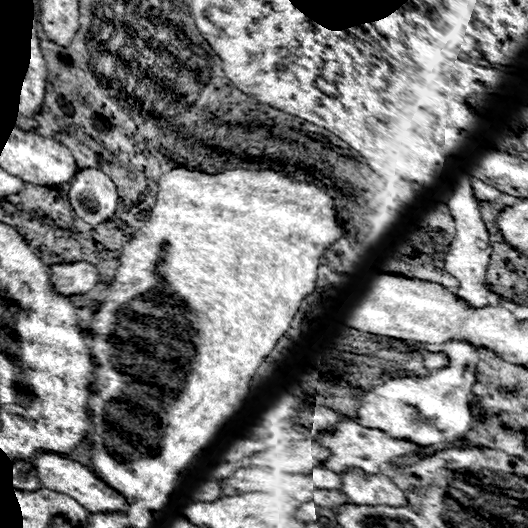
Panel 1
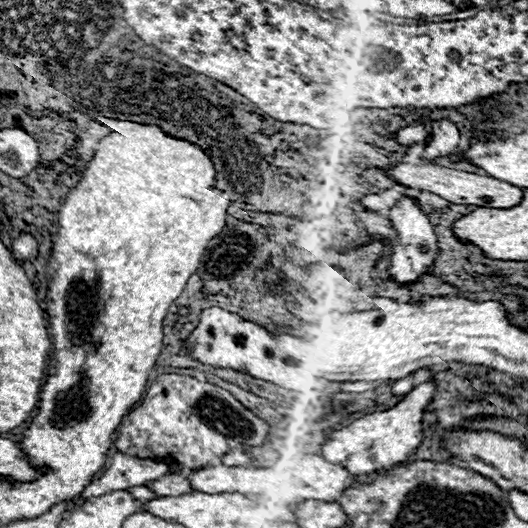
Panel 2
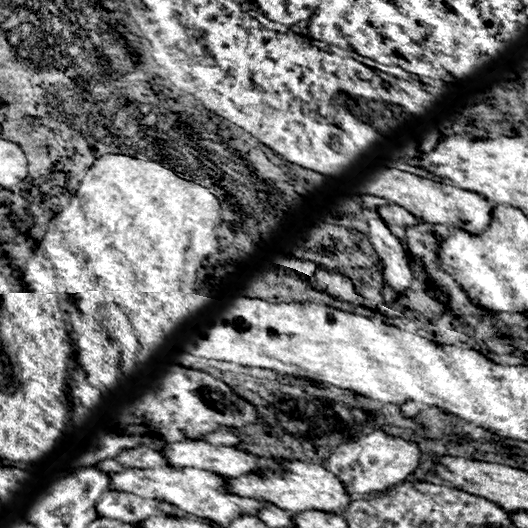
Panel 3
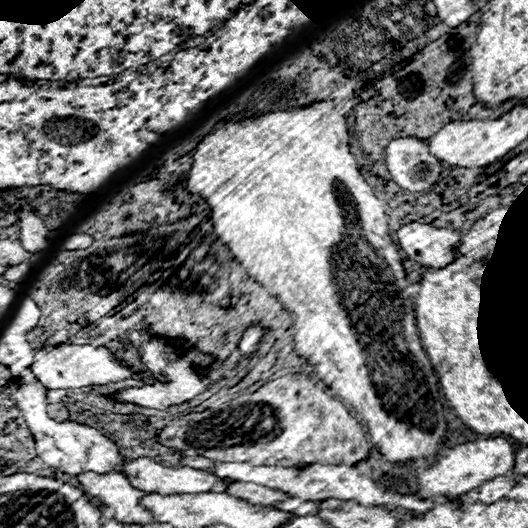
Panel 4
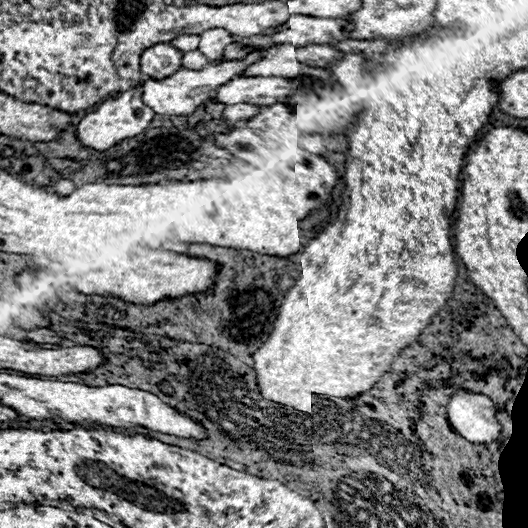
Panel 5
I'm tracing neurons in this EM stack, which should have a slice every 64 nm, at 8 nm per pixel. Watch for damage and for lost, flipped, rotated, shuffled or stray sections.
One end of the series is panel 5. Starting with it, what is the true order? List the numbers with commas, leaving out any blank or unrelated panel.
5, 3, 2, 1, 4

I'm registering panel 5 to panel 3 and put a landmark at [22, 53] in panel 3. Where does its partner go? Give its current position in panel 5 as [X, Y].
[438, 519]

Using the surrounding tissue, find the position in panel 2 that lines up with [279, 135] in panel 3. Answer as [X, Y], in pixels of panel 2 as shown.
[261, 89]

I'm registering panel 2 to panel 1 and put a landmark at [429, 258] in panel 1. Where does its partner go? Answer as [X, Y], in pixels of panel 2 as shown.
[364, 276]

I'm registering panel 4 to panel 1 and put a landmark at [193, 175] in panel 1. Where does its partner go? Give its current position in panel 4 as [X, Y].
[309, 117]

